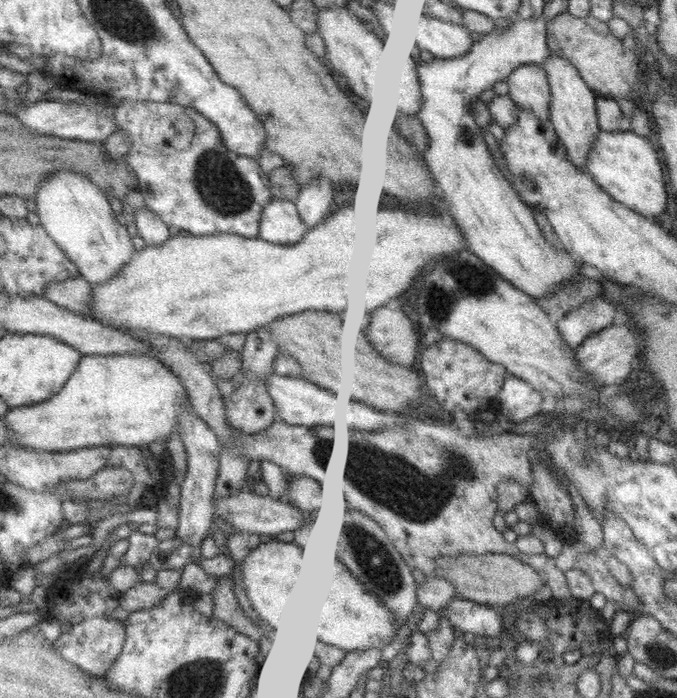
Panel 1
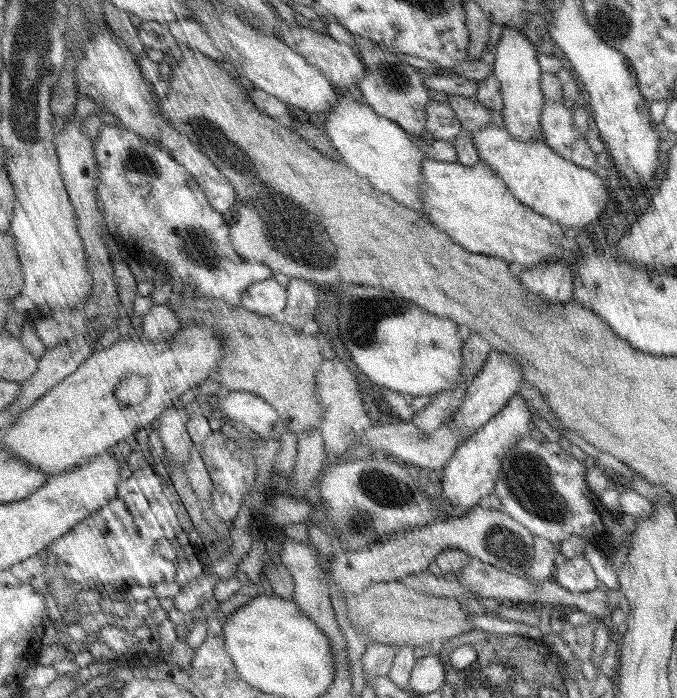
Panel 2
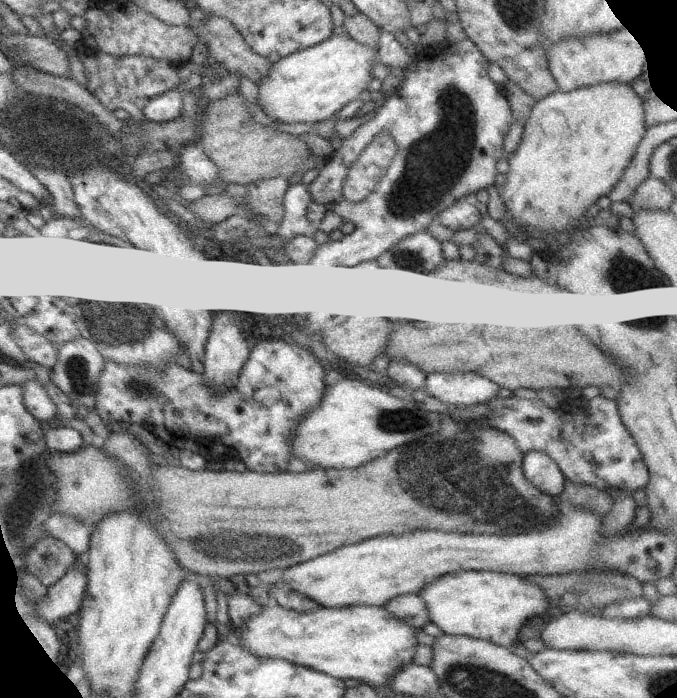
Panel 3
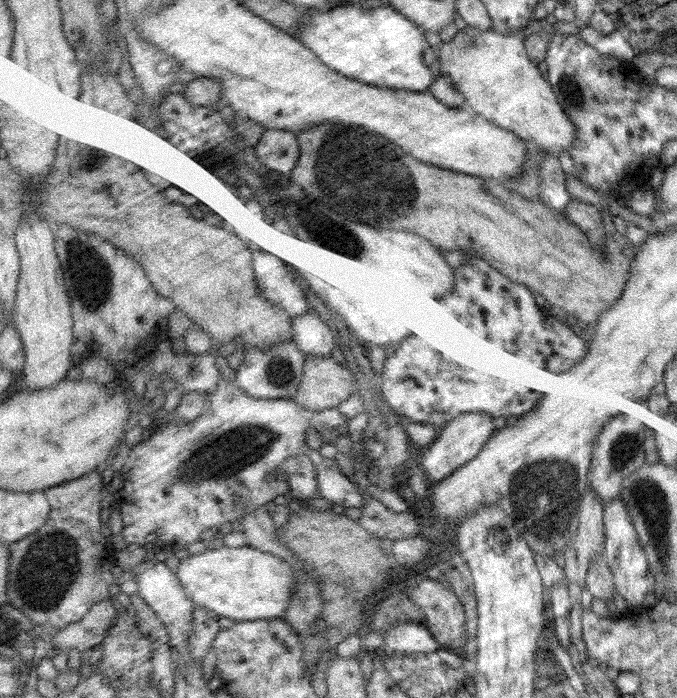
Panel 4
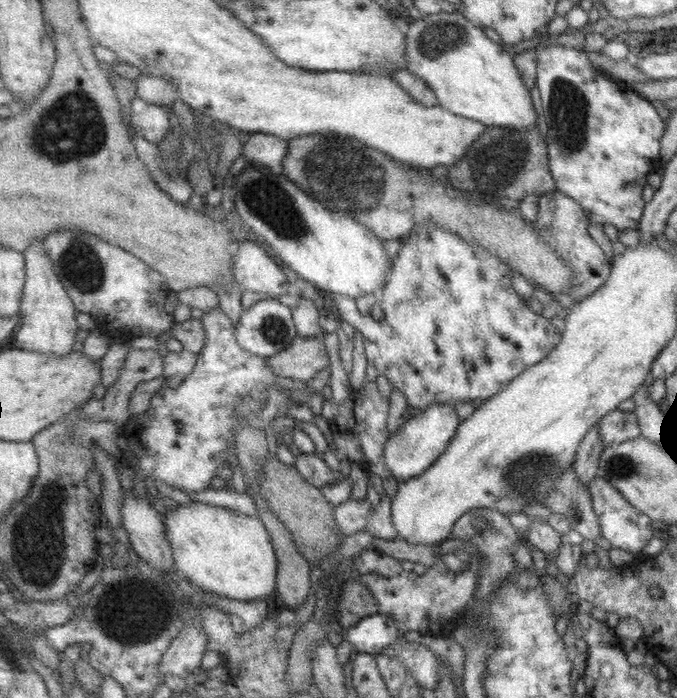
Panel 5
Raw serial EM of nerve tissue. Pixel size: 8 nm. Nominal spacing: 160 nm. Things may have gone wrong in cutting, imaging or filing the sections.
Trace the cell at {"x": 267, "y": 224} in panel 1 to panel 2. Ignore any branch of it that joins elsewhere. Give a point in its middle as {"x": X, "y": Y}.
{"x": 268, "y": 297}

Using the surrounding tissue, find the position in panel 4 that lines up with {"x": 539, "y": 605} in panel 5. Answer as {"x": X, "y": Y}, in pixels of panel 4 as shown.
{"x": 549, "y": 649}

